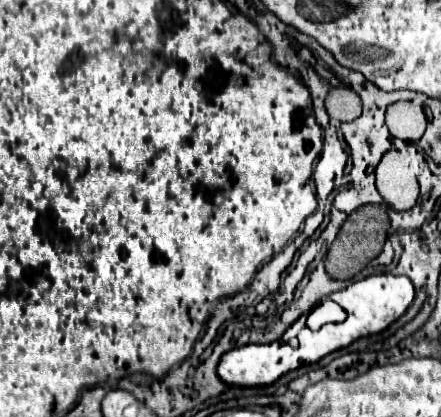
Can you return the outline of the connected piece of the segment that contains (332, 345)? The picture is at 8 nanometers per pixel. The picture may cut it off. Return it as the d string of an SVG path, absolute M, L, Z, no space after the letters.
M372 275L362 281L352 283L344 291L328 295L330 301L340 303L340 307L348 313L344 323L338 325L324 325L318 331L312 331L306 325L306 315L302 315L276 343L268 345L244 345L240 349L232 349L222 355L218 363L218 377L232 387L264 387L272 385L276 379L280 379L284 373L298 369L300 365L314 363L322 359L324 355L348 347L352 341L374 335L384 331L390 323L394 323L414 301L414 285L408 277L402 275Z

